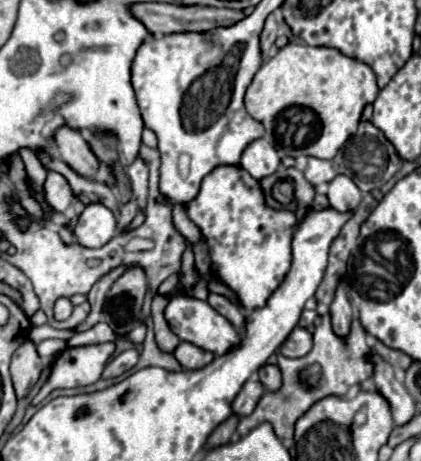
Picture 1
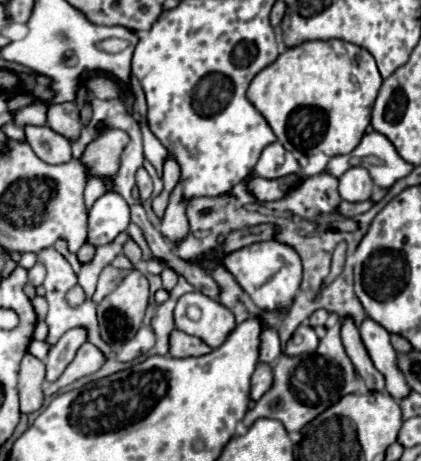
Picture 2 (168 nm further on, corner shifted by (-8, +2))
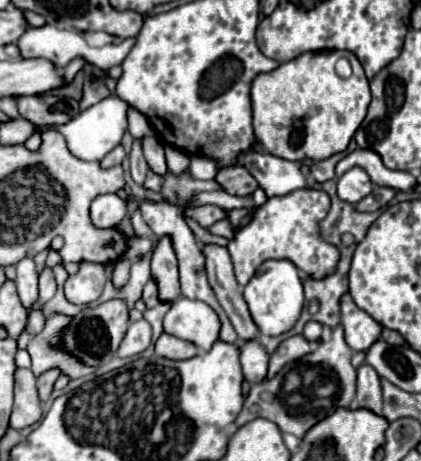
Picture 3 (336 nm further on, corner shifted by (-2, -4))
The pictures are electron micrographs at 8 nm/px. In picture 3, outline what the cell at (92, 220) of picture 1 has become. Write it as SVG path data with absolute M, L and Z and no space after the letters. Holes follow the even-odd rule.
M102 194L90 206L90 218L96 228L118 228L126 216L126 202L116 194Z

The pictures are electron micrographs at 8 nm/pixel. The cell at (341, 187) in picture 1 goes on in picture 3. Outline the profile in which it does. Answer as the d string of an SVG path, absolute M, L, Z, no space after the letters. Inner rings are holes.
M352 168L338 178L338 198L350 204L360 202L372 192L372 182L362 168Z

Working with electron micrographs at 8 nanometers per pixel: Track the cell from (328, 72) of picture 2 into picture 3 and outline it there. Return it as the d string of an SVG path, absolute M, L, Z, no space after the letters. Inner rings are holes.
M346 50L304 52L272 72L258 74L250 90L254 112L254 134L264 150L292 162L326 160L332 154L344 152L362 124L370 106L372 94L360 60ZM338 58L348 58L352 76L340 78L334 70Z

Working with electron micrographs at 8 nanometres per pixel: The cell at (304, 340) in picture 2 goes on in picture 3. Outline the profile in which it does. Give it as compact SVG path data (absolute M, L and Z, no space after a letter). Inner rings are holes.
M298 334L298 336L292 336L288 340L284 340L276 352L270 356L270 370L268 370L268 378L272 378L282 366L286 366L288 362L296 362L298 358L306 356L310 352L310 344L308 340Z

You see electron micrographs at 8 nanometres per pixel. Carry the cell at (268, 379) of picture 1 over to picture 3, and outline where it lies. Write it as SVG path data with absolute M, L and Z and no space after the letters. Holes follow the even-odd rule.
M204 246L204 254L208 282L236 330L238 342L242 344L256 340L260 336L260 330L248 312L248 304L242 296L240 284L236 282L228 250L222 246Z

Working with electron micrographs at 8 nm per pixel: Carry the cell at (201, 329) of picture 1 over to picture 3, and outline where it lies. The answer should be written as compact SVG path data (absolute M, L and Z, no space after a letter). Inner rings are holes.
M180 296L164 316L164 332L208 352L220 336L220 320L208 304Z

